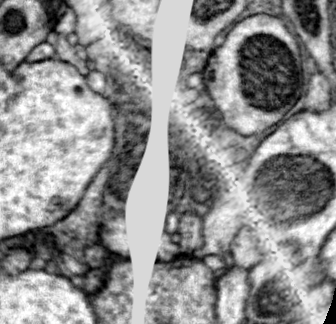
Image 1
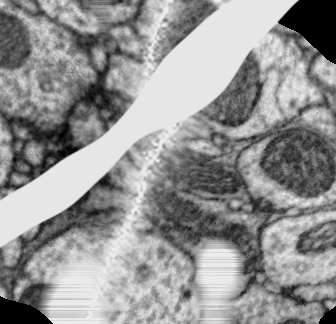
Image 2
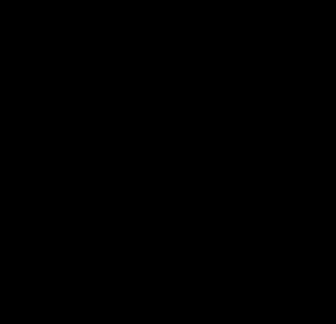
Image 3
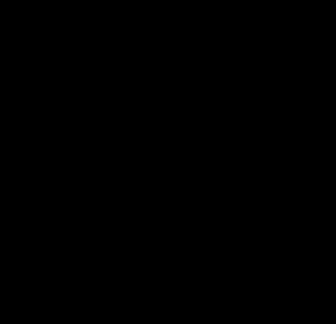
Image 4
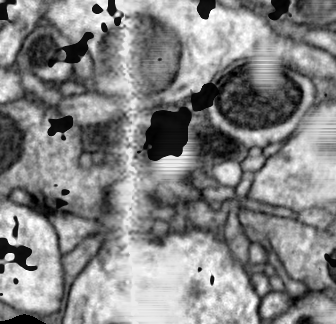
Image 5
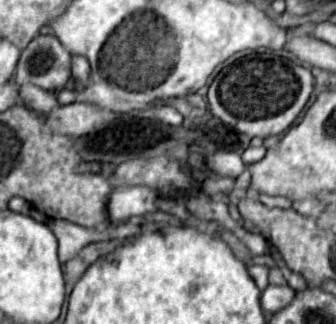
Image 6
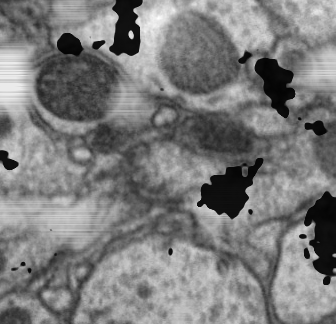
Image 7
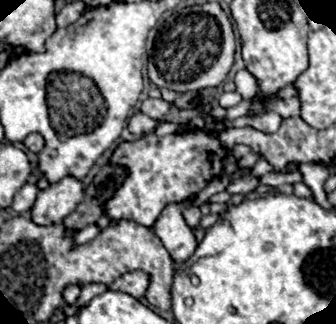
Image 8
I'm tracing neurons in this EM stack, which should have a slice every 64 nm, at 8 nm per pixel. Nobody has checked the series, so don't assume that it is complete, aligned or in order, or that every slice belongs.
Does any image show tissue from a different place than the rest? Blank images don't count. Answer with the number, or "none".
none

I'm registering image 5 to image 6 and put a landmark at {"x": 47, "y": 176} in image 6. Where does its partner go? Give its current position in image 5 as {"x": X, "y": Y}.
{"x": 47, "y": 167}

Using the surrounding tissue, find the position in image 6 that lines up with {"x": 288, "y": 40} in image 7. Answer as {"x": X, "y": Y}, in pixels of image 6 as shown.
{"x": 47, "y": 40}

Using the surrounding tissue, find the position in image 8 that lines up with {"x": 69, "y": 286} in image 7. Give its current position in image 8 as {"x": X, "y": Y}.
{"x": 323, "y": 193}

